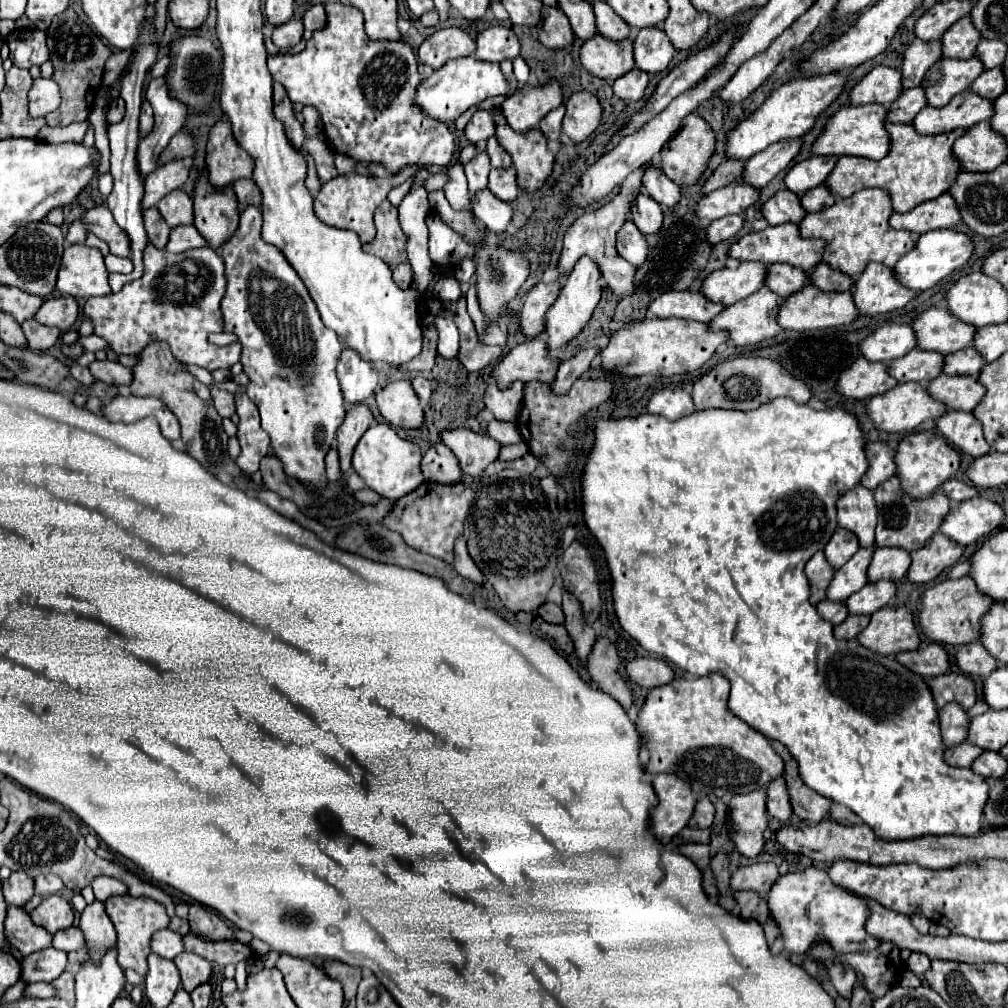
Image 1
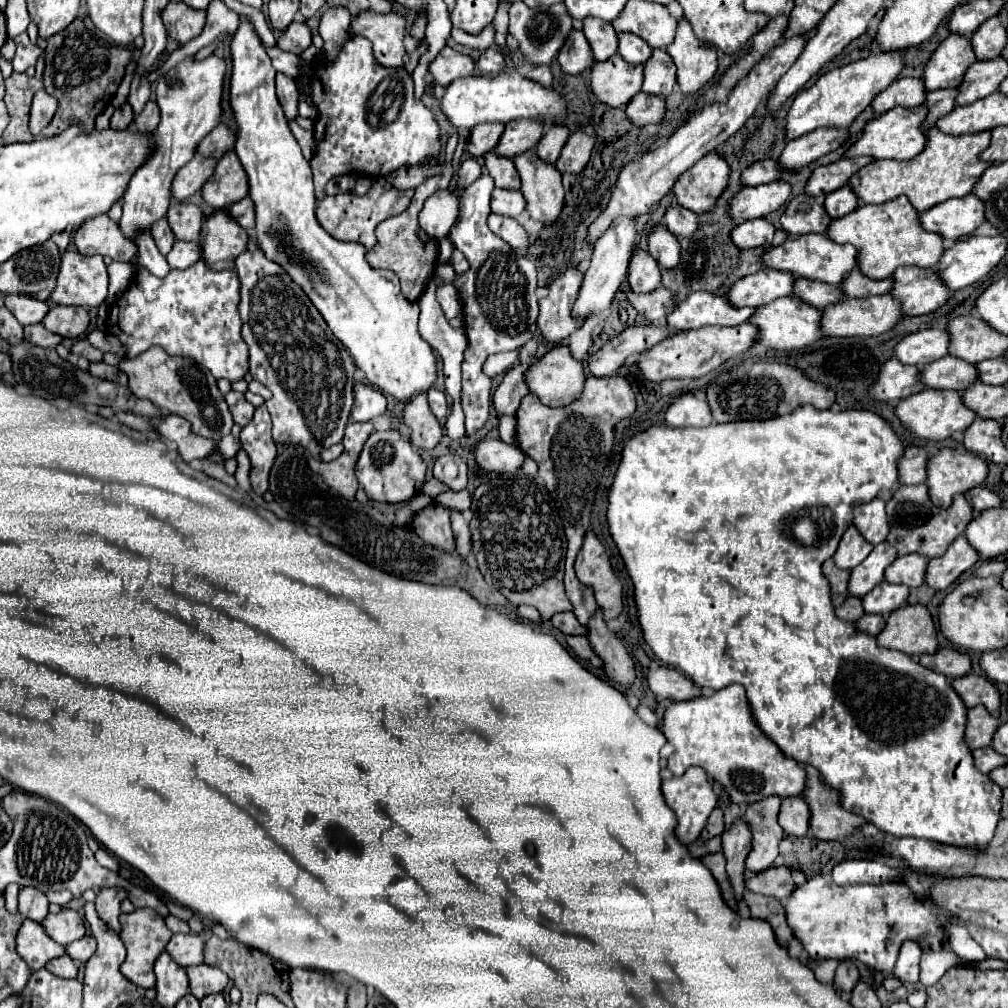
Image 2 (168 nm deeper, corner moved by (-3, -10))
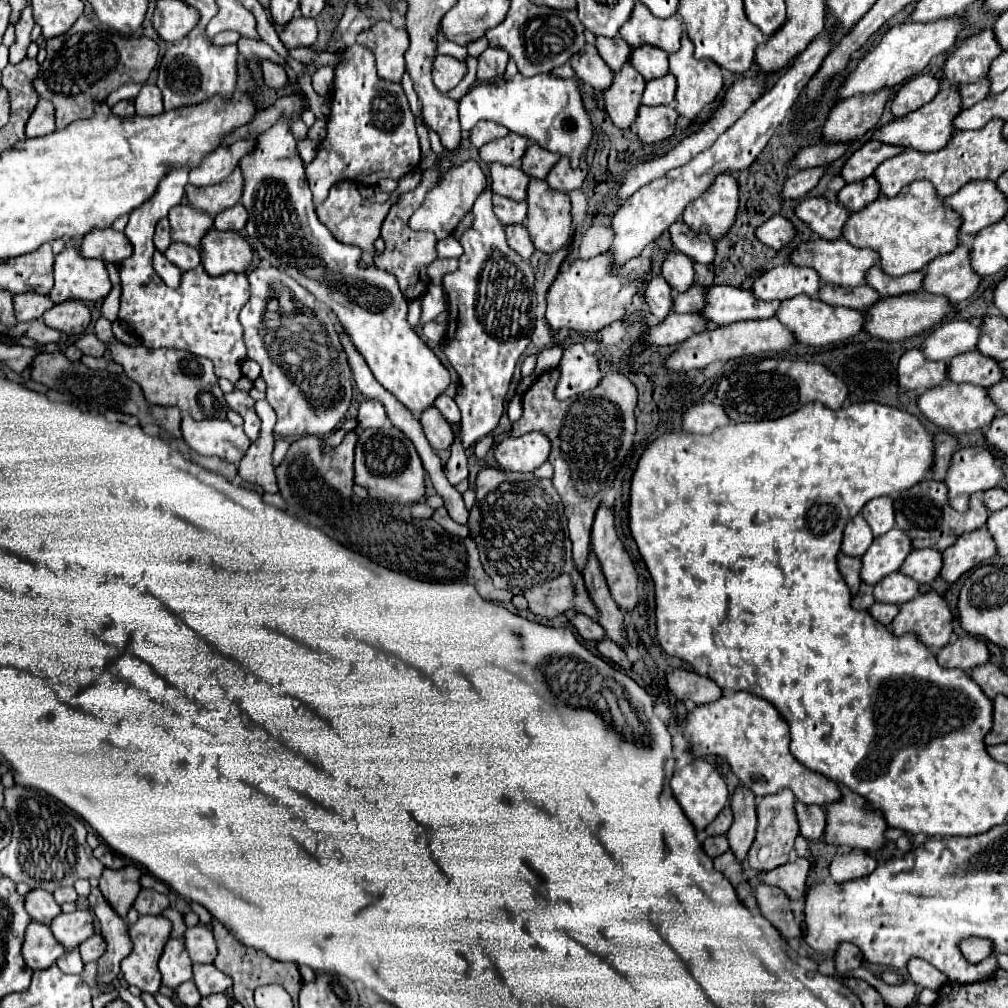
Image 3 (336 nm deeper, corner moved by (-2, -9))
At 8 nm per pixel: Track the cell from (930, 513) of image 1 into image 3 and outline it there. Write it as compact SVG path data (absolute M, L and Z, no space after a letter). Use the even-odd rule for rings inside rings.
M924 479L914 487L902 491L894 499L894 511L896 511L896 525L910 537L912 549L930 547L936 551L944 551L946 547L950 547L962 533L982 527L988 517L988 509L982 503L982 493L974 493L970 497L968 511L958 513L946 503L946 485L942 481L932 479Z

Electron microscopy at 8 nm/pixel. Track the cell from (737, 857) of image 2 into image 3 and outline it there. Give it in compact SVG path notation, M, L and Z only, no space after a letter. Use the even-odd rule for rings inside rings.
M738 787L732 795L732 813L734 813L734 823L728 829L726 837L730 843L730 851L736 855L740 863L746 861L746 853L752 847L754 835L756 835L756 803L754 795L750 789Z

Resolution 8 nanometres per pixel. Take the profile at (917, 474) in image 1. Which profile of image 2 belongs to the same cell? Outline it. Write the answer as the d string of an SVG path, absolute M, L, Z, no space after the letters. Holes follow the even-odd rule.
M941 448L929 460L925 484L929 486L931 502L935 506L947 508L951 506L955 494L963 494L975 486L981 486L987 474L987 460L981 456L967 450Z

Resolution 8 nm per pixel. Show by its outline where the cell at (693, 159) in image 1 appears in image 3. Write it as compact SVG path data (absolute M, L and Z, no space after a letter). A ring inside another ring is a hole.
M720 173L720 175L716 175L714 183L696 201L690 201L690 205L686 205L682 221L694 231L708 233L712 239L718 239L734 223L736 211L738 211L738 183L730 173Z

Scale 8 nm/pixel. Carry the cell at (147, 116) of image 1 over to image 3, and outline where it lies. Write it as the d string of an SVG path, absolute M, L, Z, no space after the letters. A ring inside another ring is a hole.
M144 85L140 95L136 97L136 115L142 117L152 117L152 115L160 115L162 109L162 93L156 85Z

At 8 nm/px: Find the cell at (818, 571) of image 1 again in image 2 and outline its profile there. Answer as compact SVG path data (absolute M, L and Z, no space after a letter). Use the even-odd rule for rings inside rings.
M829 558L825 564L823 564L823 574L829 578L831 582L831 588L833 588L833 604L835 606L841 606L845 602L845 598L849 596L849 590L847 590L847 584L849 584L849 570L839 570L835 566L835 562Z

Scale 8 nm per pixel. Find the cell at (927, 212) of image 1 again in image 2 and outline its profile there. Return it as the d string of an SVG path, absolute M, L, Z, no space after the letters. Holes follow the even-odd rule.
M967 194L967 198L955 198L933 206L931 210L921 212L921 224L929 232L937 232L943 238L957 240L961 236L973 234L983 218L983 202L975 198L975 194Z

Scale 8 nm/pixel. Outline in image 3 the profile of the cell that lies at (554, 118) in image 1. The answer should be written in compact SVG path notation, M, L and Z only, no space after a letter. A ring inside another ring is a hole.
M532 143L522 159L522 171L536 179L546 179L548 171L554 167L554 163L560 159L558 153L552 153L536 143Z

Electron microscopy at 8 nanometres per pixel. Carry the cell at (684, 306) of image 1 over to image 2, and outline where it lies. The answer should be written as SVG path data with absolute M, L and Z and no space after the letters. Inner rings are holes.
M711 292L689 294L669 316L667 324L675 330L691 330L703 326L739 326L755 314L755 308L735 308L725 296Z

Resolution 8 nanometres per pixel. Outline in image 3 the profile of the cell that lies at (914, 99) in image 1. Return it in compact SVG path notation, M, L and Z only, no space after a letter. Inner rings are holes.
M978 81L978 83L972 83L972 85L958 85L958 93L962 97L962 109L966 107L972 107L974 103L982 101L986 95L988 95L988 87L990 83L988 81Z

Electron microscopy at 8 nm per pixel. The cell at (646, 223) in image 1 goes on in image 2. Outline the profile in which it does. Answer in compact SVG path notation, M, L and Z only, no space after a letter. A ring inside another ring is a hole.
M655 226L649 234L649 254L657 260L659 266L671 270L681 262L679 240L663 226Z

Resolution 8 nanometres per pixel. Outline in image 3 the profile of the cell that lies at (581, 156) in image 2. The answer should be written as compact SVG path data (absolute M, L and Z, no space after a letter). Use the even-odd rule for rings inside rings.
M562 157L562 159L552 167L552 171L548 173L546 181L548 181L550 187L568 193L568 191L572 191L572 189L578 189L578 187L584 183L586 173L588 173L588 163L586 163L584 159L580 161L578 169L572 169L570 159L568 159L568 157Z

